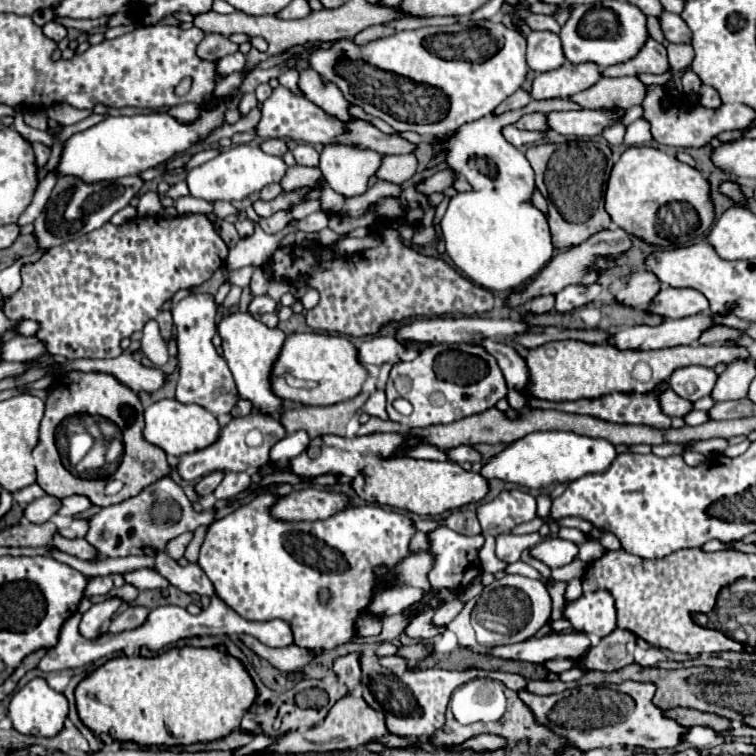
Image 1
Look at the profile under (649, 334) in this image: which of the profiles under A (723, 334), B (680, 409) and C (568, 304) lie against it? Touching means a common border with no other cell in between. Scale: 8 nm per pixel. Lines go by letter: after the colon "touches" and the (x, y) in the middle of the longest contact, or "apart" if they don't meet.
A: touches (706, 331)
B: apart
C: apart

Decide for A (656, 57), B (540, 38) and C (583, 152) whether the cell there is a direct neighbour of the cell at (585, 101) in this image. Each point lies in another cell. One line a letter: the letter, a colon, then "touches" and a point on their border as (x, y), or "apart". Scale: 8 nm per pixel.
A: touches (619, 76)
B: apart
C: apart

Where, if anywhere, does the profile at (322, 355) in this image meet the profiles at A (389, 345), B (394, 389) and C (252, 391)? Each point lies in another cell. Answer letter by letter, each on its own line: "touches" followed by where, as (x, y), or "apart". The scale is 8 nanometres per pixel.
A: touches (357, 358)
B: apart
C: touches (272, 367)

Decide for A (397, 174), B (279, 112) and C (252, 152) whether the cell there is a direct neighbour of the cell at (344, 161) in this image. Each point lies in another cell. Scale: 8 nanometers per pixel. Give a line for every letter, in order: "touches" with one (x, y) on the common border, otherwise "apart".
A: touches (379, 166)
B: touches (355, 147)
C: apart

